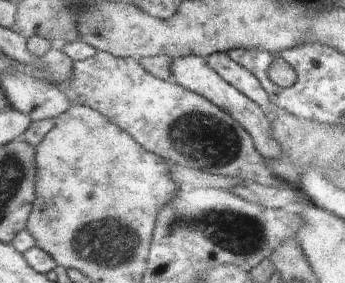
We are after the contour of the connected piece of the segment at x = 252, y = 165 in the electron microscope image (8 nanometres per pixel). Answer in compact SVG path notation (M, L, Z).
M97 51L90 59L73 62L74 72L70 80L57 84L71 104L92 108L130 134L143 150L158 154L158 158L216 176L228 176L245 182L254 182L272 188L290 188L270 170L264 158L258 154L250 134L247 134L222 108L202 98L200 94L182 88L180 84L151 76L138 61L131 57L116 57L105 51Z

